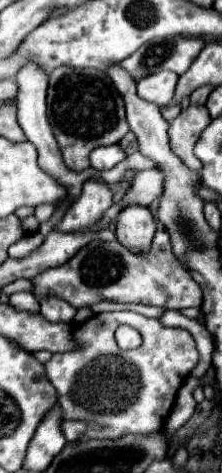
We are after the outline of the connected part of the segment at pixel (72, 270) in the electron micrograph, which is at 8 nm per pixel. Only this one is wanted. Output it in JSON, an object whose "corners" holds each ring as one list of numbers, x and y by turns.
{"corners":[[167,231,155,233,153,245,147,253,133,253,133,251,125,249,125,245,121,245,119,241,105,243,105,241,93,239,89,245,79,249,79,253,75,253,67,263,59,265,59,267,45,269,43,273,39,273,33,279,33,283,35,283,35,289,33,289,35,295,51,293,51,295,57,295,57,297,69,301,73,307,93,305,97,301,117,301,117,303,155,305,155,307,163,307,163,309,183,309,183,307,201,307,201,301,203,301,201,287,193,281,191,273,185,269,185,265,181,265,181,261,173,253]]}

